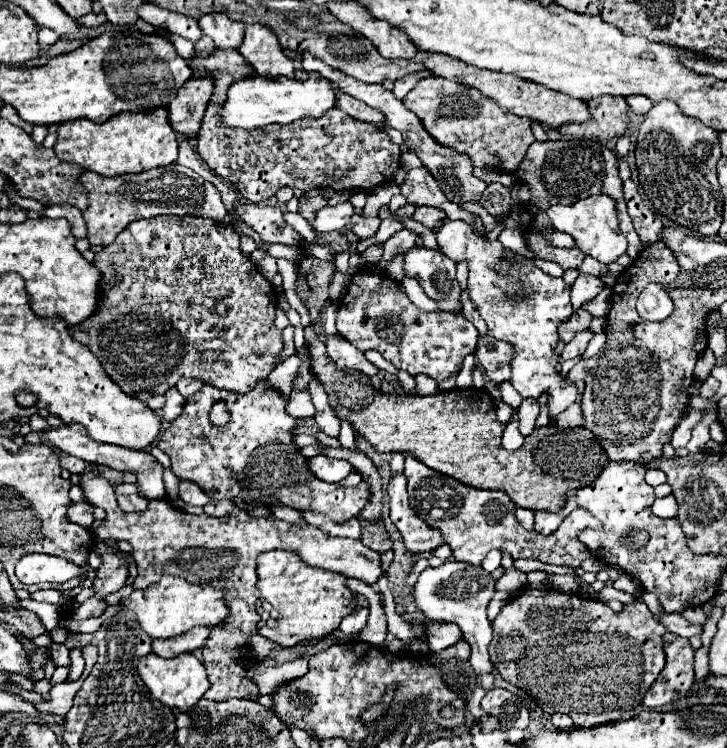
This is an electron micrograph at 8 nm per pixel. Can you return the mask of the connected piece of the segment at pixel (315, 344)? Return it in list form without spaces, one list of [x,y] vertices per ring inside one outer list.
[[[310,326],[306,328],[306,344],[312,358],[312,372],[324,384],[334,414],[340,420],[348,420],[354,432],[378,452],[410,454],[428,468],[452,476],[466,486],[502,490],[516,506],[534,512],[558,512],[564,506],[568,490],[588,486],[608,464],[600,442],[586,428],[536,428],[520,450],[508,452],[500,446],[504,424],[496,420],[492,396],[484,388],[454,388],[430,396],[384,394],[372,386],[370,376],[360,372],[346,374],[336,368],[324,352],[324,342]]]

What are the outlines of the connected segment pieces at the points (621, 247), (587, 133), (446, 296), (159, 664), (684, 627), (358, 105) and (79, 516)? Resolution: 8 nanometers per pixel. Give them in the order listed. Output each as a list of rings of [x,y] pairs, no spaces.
[[[592,196],[588,200],[580,200],[572,206],[552,206],[548,210],[548,216],[558,232],[570,234],[574,238],[576,246],[584,254],[596,258],[602,264],[616,262],[628,248],[626,236],[622,232],[618,232],[618,218],[616,218],[614,200],[608,196]]]
[[[594,96],[586,100],[586,104],[592,118],[582,124],[562,124],[562,134],[594,140],[612,140],[624,136],[628,128],[628,104],[622,96]]]
[[[414,246],[404,252],[404,276],[418,280],[426,296],[440,304],[440,310],[460,312],[456,262],[446,258],[440,250]]]
[[[156,654],[142,656],[142,658],[138,658],[138,674],[156,700],[160,700],[162,704],[168,704],[170,708],[178,708],[182,712],[188,712],[210,688],[206,668],[194,654],[180,654],[180,656],[168,658],[168,660],[160,658]]]
[[[664,612],[658,622],[662,622],[666,628],[670,628],[670,632],[674,632],[678,636],[684,636],[684,638],[692,638],[692,636],[702,634],[702,626],[690,624],[680,614],[668,614],[668,612]]]
[[[332,84],[332,86],[334,86],[334,90],[336,90],[336,104],[338,104],[340,110],[344,110],[344,112],[348,112],[352,118],[362,120],[362,122],[368,122],[368,124],[374,124],[374,126],[380,126],[380,128],[386,128],[386,126],[388,126],[382,112],[370,108],[368,104],[356,100],[356,98],[344,94],[344,92],[340,94],[336,84]]]
[[[82,500],[82,502],[72,502],[70,508],[68,508],[68,512],[66,512],[66,518],[68,518],[70,522],[74,522],[74,524],[90,530],[90,528],[92,528],[92,522],[94,522],[92,510],[94,510],[94,506],[92,506],[90,502],[86,502],[86,500]]]

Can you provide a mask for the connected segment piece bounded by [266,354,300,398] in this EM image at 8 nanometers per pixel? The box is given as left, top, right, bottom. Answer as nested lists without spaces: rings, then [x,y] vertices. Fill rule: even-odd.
[[[292,354],[278,368],[274,368],[270,372],[270,376],[268,376],[270,380],[266,384],[270,384],[270,388],[276,388],[282,398],[290,398],[290,394],[292,394],[292,380],[296,378],[298,366],[300,366],[300,358],[296,354]]]

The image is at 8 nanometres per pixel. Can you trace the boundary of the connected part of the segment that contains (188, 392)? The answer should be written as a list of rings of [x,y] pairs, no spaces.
[[[182,378],[178,384],[176,384],[176,388],[178,388],[178,392],[184,396],[184,398],[188,398],[188,396],[192,396],[192,394],[196,394],[200,388],[202,388],[202,384],[204,382],[200,382],[200,380],[192,380],[192,378]]]

